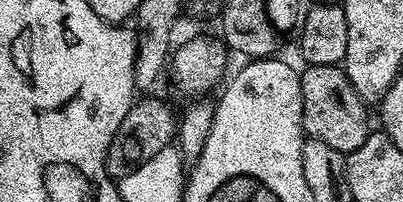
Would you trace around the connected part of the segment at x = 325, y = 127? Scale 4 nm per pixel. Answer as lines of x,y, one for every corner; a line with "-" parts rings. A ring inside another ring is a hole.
334,64
306,65
304,69
300,71
304,135
325,142
344,156
357,150
369,137
371,126
366,110
368,107
349,82
346,71

